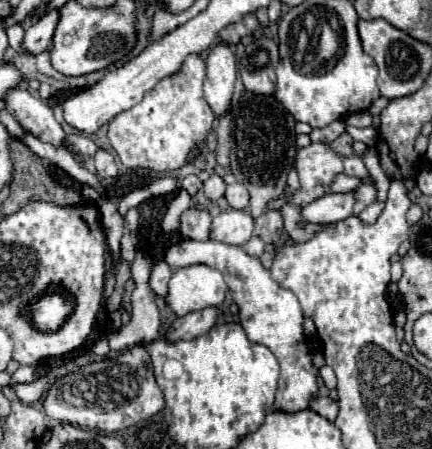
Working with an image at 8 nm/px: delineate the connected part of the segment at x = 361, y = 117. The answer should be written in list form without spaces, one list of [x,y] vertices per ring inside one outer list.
[[[357,112],[357,114],[351,114],[345,122],[351,126],[357,126],[357,128],[365,128],[365,126],[371,126],[371,114],[369,112]]]

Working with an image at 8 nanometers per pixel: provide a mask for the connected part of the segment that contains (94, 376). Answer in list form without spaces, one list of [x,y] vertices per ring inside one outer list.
[[[133,346],[115,358],[93,362],[73,374],[59,378],[43,400],[45,414],[59,422],[75,424],[99,432],[117,432],[155,416],[165,406],[163,392],[159,390],[153,370],[151,356],[145,346]]]

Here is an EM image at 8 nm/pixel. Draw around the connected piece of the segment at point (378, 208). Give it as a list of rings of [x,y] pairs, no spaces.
[[[375,201],[373,204],[366,206],[359,214],[359,218],[365,224],[373,224],[385,207],[385,202]]]

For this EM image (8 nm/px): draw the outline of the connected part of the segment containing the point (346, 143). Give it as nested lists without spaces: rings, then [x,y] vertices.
[[[343,134],[343,136],[339,136],[335,142],[331,142],[331,148],[333,148],[339,156],[355,156],[351,144],[353,144],[351,136],[349,136],[349,134]]]

